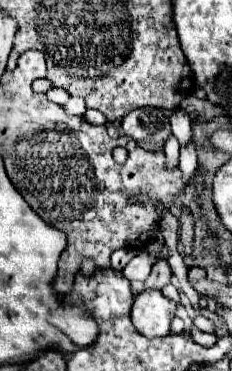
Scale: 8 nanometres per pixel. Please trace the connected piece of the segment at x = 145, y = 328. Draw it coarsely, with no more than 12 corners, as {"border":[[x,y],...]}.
{"border":[[144,289],[132,323],[148,339],[166,337],[176,303]]}

